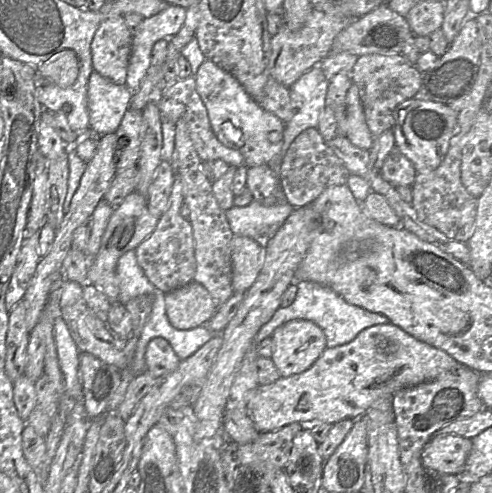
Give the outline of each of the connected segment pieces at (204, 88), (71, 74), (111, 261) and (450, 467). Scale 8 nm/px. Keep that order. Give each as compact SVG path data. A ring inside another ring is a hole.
M205 60L194 79L216 138L224 146L239 151L247 167L268 165L281 154L285 122L254 101L230 73Z
M63 49L44 61L38 68L39 73L49 82L59 87L70 86L77 77L78 65L75 52Z
M138 192L129 194L120 205L114 208L102 236L100 248L92 259L87 272L87 283L101 289L111 303L119 300L120 288L116 275L119 258L127 251L134 250L154 231L159 217L150 211L147 197Z
M457 435L433 436L423 449L421 460L428 472L459 475L472 448L472 440Z

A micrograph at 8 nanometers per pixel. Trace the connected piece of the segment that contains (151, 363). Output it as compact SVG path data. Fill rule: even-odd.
M153 338L147 345L145 353L145 370L155 378L161 378L174 372L180 362L170 344L163 338Z

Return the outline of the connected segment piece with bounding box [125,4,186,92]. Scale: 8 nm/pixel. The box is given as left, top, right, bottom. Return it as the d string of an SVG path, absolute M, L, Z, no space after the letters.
M168 4L159 13L143 18L132 34L132 45L126 74L126 86L135 92L151 67L151 51L155 42L169 39L179 32L186 9Z

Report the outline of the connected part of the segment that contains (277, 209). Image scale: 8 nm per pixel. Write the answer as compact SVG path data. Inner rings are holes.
M253 200L247 206L234 205L226 211L226 216L234 235L246 236L265 245L294 209L288 202L265 206Z

